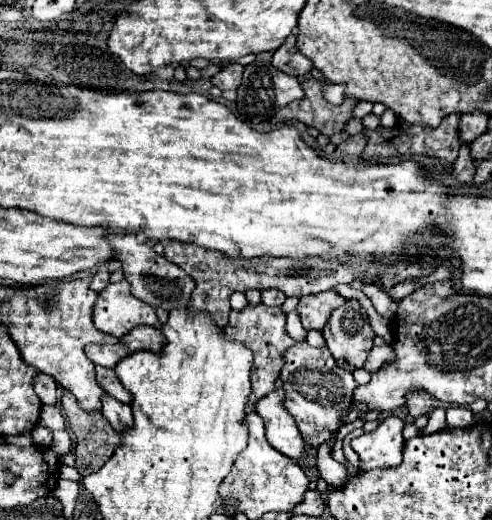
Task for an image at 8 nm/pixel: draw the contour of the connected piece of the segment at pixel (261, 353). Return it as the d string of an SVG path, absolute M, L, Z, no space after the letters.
M262 303L258 307L248 305L244 311L230 313L230 321L224 329L226 339L238 341L254 353L254 365L252 365L252 375L250 375L252 377L252 395L248 401L248 411L254 411L256 401L276 389L274 381L278 379L278 373L282 369L282 355L286 349L290 349L290 345L294 345L294 341L288 337L286 329L284 329L284 323L286 323L286 315L280 311L280 307L266 307Z

